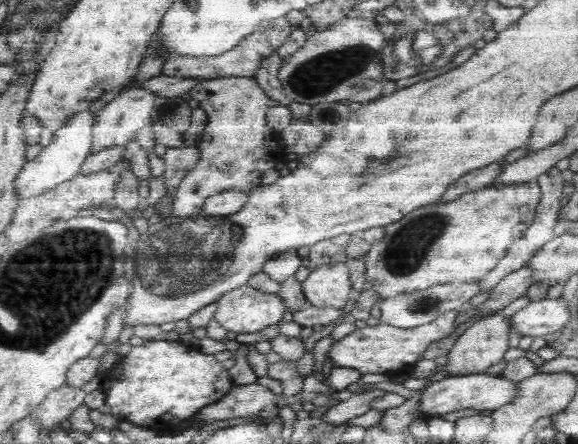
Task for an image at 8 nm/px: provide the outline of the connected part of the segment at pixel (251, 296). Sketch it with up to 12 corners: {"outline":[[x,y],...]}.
{"outline":[[246,284],[222,296],[214,321],[237,334],[282,320],[284,303]]}

